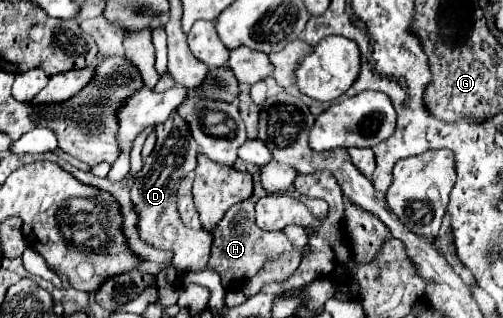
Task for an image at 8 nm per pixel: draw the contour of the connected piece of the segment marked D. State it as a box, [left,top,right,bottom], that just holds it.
[130,113,212,271]

